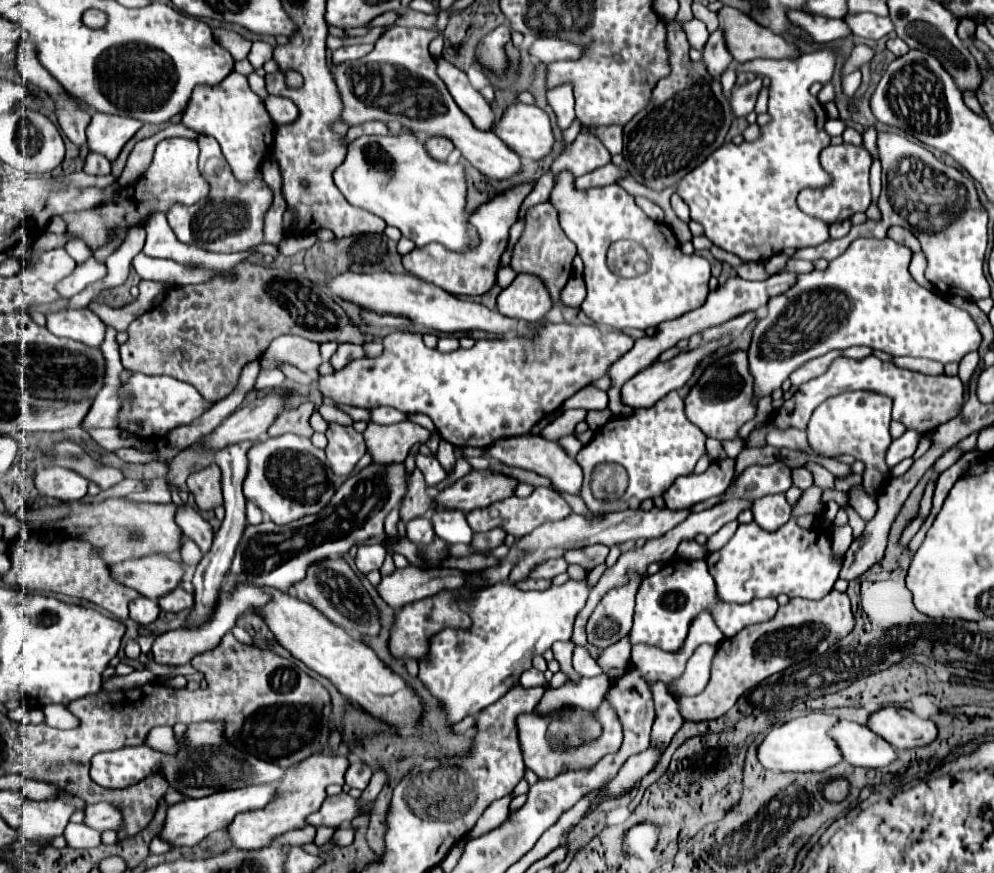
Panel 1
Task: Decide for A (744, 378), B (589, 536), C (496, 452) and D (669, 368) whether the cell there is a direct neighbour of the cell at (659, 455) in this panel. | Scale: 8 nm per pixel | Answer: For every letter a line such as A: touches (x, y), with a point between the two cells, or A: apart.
A: touches (692, 421)
B: touches (631, 509)
C: touches (582, 474)
D: touches (656, 401)

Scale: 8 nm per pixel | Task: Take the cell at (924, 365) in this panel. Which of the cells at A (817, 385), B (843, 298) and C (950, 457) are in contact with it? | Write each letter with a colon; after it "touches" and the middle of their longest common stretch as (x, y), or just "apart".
A: touches (916, 371)
B: touches (921, 357)
C: apart

